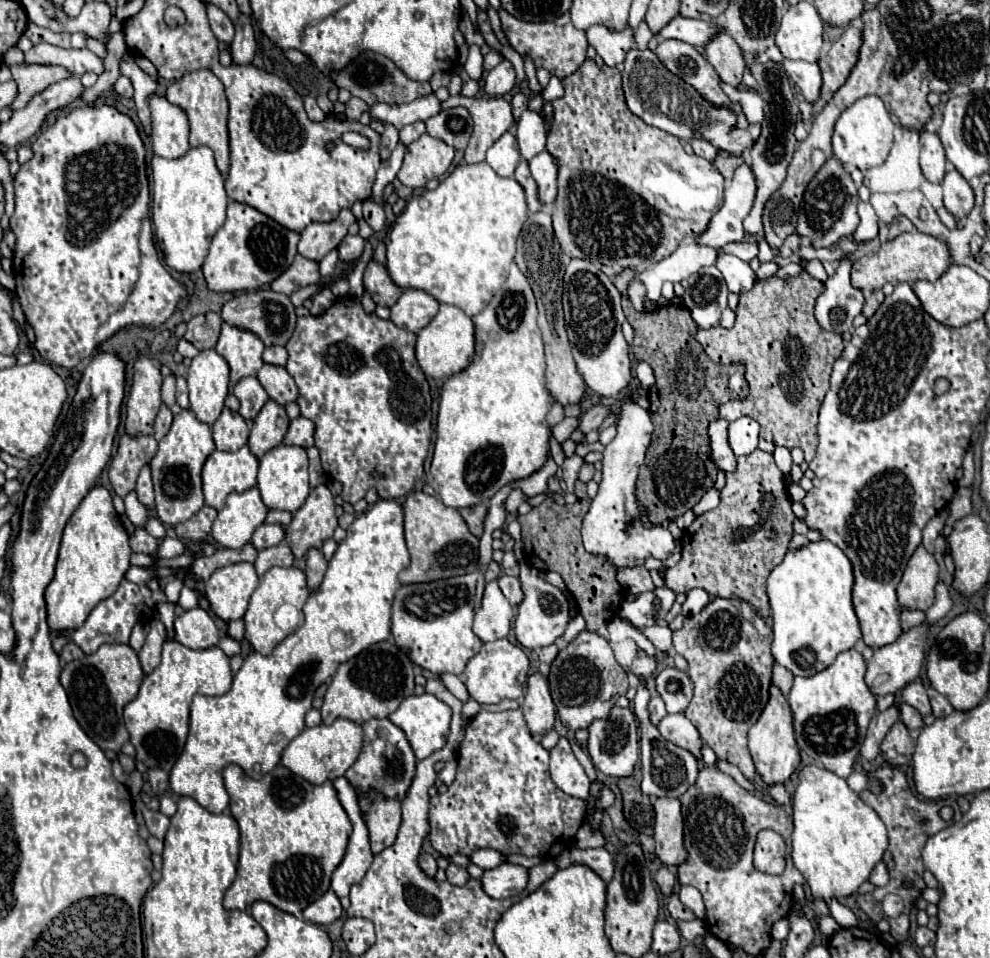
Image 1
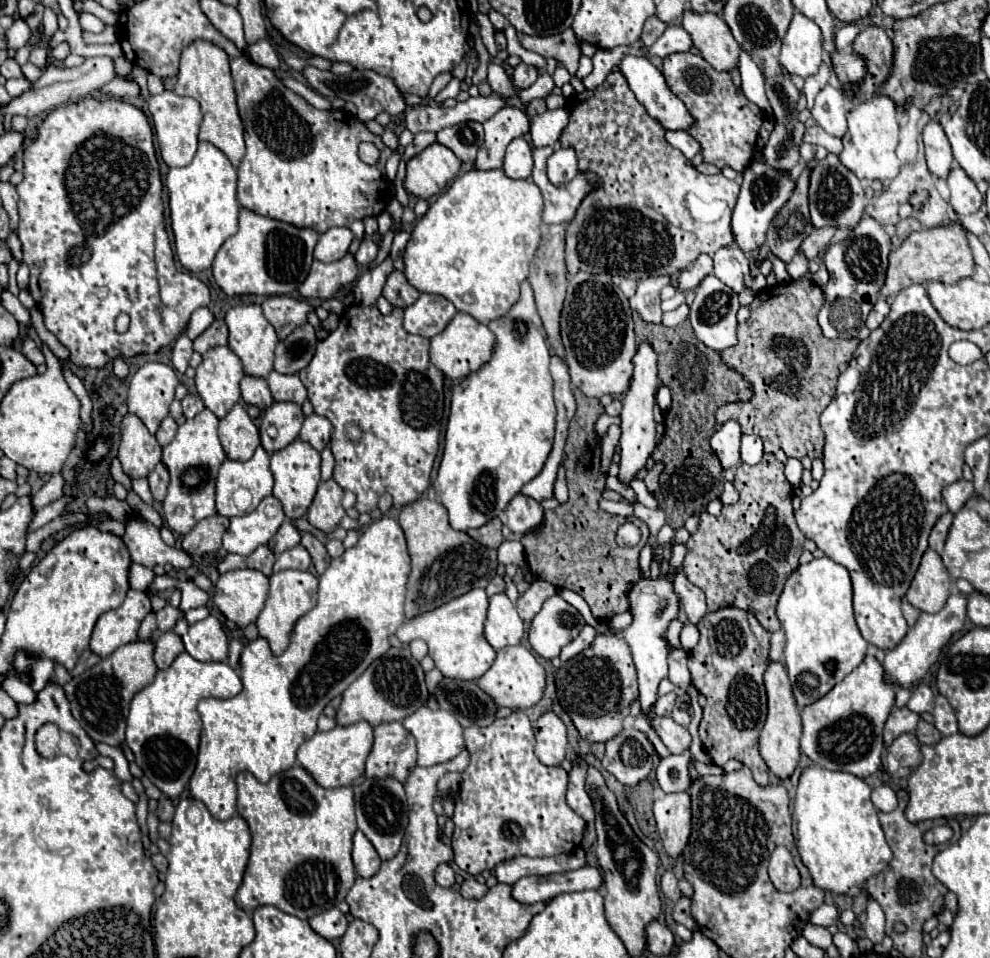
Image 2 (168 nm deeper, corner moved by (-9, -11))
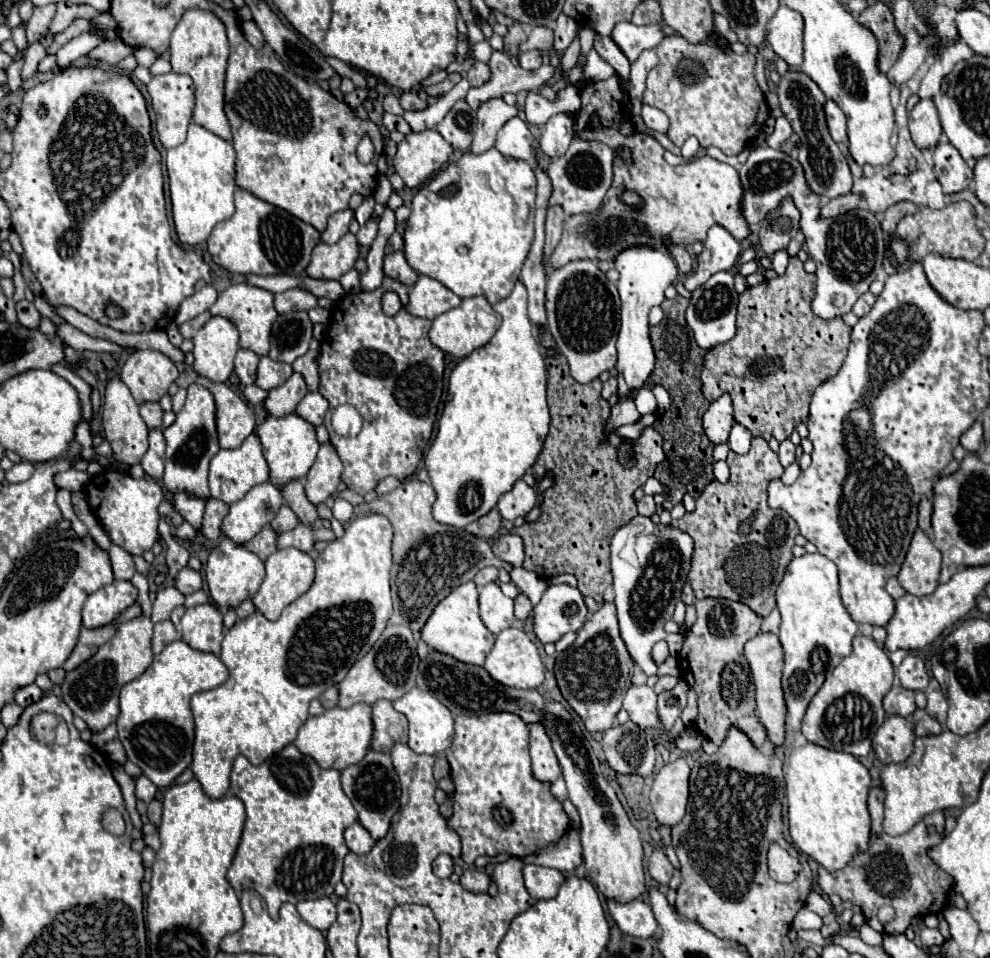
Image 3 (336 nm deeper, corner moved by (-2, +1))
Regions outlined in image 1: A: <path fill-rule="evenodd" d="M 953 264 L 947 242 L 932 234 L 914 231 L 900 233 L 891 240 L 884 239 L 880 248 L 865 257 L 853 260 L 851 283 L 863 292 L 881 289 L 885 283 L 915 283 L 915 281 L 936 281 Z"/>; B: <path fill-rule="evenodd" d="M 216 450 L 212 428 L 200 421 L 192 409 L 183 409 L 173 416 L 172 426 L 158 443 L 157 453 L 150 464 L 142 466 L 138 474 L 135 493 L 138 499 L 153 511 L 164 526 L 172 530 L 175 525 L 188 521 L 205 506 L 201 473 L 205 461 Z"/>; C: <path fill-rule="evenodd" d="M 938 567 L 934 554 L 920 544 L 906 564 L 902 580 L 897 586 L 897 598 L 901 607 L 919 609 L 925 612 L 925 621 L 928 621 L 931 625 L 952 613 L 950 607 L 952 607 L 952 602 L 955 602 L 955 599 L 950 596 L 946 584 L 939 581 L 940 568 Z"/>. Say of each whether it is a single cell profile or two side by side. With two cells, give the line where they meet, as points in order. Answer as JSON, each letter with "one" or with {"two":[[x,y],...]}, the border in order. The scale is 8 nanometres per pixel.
{"A":"one","B":{"two":[[149,464],[154,491],[153,511]]},"C":{"two":[[939,582],[934,587],[934,602],[924,611]]}}

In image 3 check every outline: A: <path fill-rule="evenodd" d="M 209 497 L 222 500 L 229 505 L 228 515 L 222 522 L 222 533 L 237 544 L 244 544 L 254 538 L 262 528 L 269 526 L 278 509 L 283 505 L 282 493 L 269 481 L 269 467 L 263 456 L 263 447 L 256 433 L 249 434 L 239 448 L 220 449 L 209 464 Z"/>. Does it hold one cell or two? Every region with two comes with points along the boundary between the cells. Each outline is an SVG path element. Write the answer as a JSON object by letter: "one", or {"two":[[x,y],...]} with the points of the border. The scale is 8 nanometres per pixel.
{"A":{"two":[[268,481],[257,483],[229,505]]}}

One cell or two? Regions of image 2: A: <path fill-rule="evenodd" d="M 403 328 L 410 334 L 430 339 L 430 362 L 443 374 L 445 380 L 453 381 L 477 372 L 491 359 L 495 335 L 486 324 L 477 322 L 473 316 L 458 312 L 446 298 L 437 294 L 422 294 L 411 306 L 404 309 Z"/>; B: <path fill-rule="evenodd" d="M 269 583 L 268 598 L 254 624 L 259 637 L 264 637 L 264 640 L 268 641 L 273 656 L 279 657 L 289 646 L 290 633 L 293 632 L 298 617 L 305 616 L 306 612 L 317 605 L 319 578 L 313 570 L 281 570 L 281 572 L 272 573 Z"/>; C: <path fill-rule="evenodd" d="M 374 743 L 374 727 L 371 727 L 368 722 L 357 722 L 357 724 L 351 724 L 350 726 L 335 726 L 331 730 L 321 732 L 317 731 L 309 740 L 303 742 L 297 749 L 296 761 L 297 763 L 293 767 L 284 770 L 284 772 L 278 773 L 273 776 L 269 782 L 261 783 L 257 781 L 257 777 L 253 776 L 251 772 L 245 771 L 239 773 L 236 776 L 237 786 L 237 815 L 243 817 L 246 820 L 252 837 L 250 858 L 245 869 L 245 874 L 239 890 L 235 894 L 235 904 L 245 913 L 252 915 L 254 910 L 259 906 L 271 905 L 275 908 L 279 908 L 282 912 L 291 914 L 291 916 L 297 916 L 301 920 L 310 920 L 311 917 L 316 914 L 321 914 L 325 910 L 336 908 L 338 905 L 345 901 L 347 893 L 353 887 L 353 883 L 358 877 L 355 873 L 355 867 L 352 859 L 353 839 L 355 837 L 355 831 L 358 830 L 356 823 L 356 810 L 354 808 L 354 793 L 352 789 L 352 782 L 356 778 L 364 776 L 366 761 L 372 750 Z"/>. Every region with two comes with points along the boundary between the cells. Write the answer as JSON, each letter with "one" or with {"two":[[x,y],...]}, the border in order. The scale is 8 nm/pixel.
{"A":{"two":[[457,311],[443,329],[430,339]]},"B":"one","C":{"two":[[297,763],[323,787],[351,786]]}}

